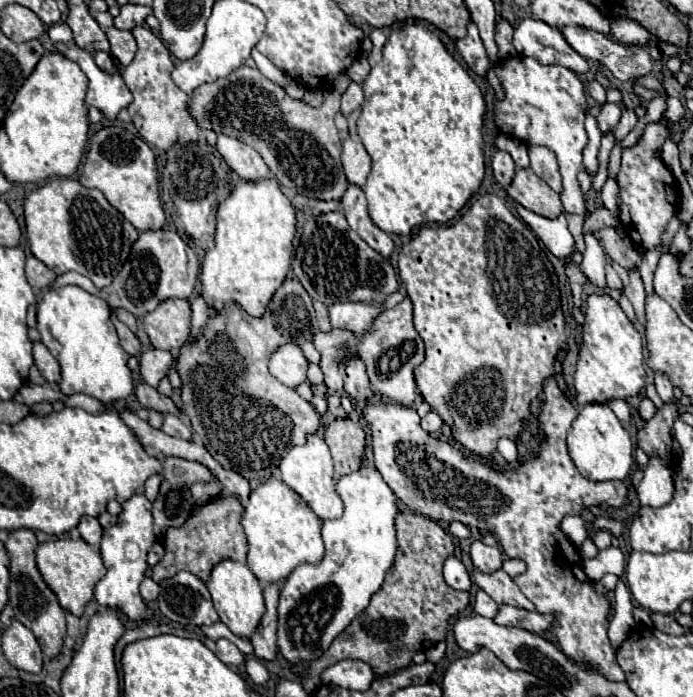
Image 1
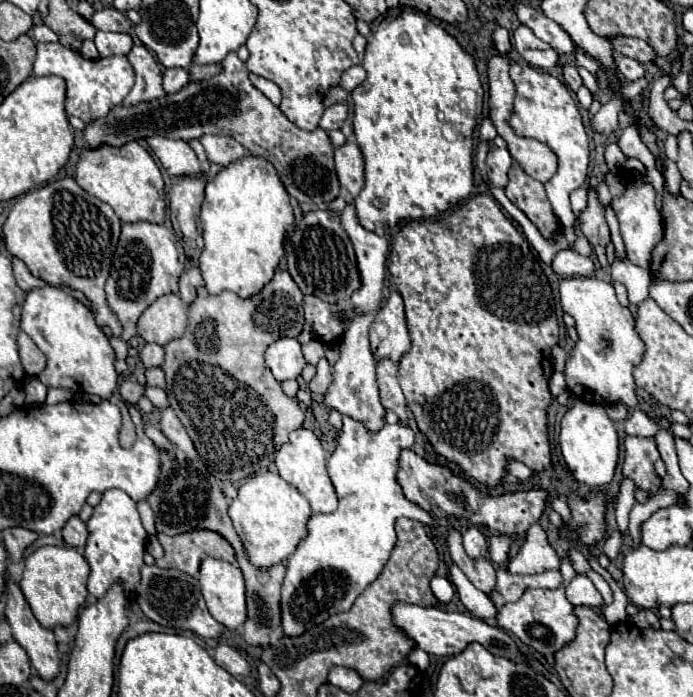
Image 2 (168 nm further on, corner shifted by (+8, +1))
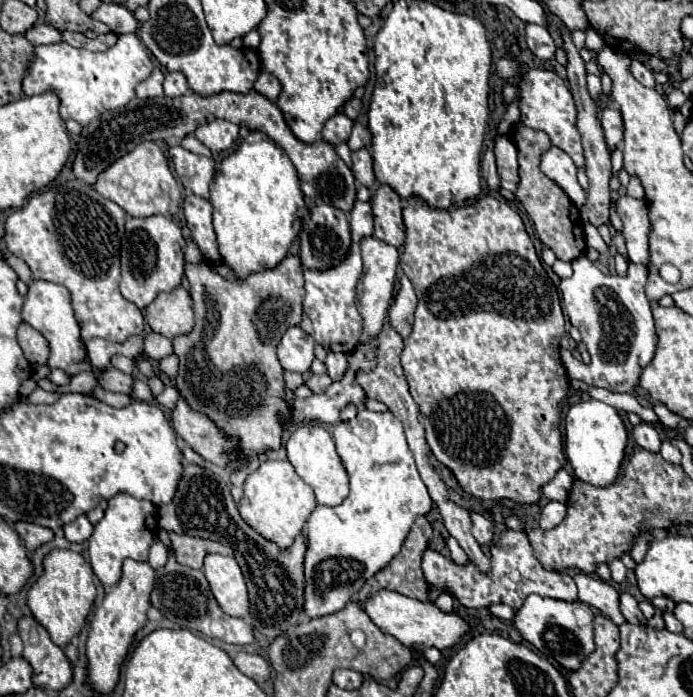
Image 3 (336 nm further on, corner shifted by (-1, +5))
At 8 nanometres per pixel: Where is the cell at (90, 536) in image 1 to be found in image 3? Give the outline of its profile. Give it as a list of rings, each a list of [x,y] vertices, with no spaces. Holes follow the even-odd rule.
[[[80,515],[78,519],[74,519],[72,523],[68,523],[68,525],[64,527],[64,535],[66,535],[68,541],[82,543],[82,541],[90,539],[92,529],[94,529],[94,527],[92,527],[92,523],[88,521],[88,517],[86,517],[86,515]]]

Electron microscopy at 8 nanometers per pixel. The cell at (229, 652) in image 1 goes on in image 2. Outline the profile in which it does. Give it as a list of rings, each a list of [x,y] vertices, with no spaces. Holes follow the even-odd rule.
[[[219,645],[215,649],[215,663],[219,667],[223,667],[225,671],[229,671],[231,675],[235,675],[235,677],[251,673],[251,665],[245,661],[245,657],[229,645]]]

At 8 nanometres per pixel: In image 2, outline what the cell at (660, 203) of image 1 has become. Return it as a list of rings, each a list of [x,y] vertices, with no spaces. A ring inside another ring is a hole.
[[[623,175],[625,179],[625,193],[619,199],[613,199],[613,209],[619,219],[621,227],[621,239],[625,245],[625,257],[633,265],[639,265],[643,269],[649,269],[651,263],[651,251],[657,245],[657,241],[663,237],[663,225],[661,225],[661,213],[655,207],[655,189],[651,185],[635,185],[631,177]]]

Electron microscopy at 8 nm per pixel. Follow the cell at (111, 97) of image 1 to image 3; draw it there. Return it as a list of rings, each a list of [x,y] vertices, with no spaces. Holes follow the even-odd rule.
[[[118,35],[118,43],[102,53],[76,49],[60,41],[36,47],[36,57],[28,77],[22,81],[22,89],[24,95],[54,91],[60,97],[62,119],[74,119],[86,127],[104,111],[124,107],[134,99],[134,87],[150,75],[152,67],[150,53],[136,35]]]

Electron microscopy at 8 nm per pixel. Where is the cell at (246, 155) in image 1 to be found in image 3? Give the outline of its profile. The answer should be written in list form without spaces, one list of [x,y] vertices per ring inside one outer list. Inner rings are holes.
[[[210,121],[202,127],[196,129],[196,137],[212,151],[212,153],[222,153],[234,145],[234,141],[240,137],[238,135],[240,127],[230,123],[230,121]]]

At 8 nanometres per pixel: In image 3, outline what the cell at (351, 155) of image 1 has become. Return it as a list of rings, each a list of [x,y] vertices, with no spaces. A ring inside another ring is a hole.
[[[366,147],[352,151],[352,173],[354,173],[356,181],[366,185],[368,189],[374,187],[376,179],[374,179],[374,171],[372,171],[372,155]]]

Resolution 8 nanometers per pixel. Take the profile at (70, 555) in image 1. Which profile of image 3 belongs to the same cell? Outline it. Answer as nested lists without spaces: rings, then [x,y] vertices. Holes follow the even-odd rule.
[[[52,549],[44,561],[44,571],[36,579],[36,583],[28,591],[28,607],[32,615],[48,629],[54,643],[64,647],[74,635],[80,633],[90,607],[96,597],[96,585],[94,585],[94,573],[90,563],[74,551],[68,549]]]

